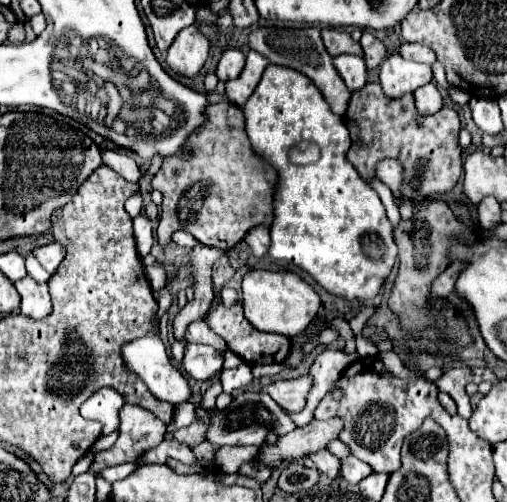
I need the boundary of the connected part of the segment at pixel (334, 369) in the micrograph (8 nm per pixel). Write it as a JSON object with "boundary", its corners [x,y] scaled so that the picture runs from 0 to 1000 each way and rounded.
{"boundary":[[[639,695],[615,723],[609,747],[619,759],[607,791],[604,791],[604,811],[588,823],[568,823],[568,831],[584,843],[584,851],[600,851],[619,835],[619,815],[627,811],[631,795],[643,787],[651,775],[651,763],[667,755],[667,747],[706,715],[706,703],[679,703],[671,695]]]}

